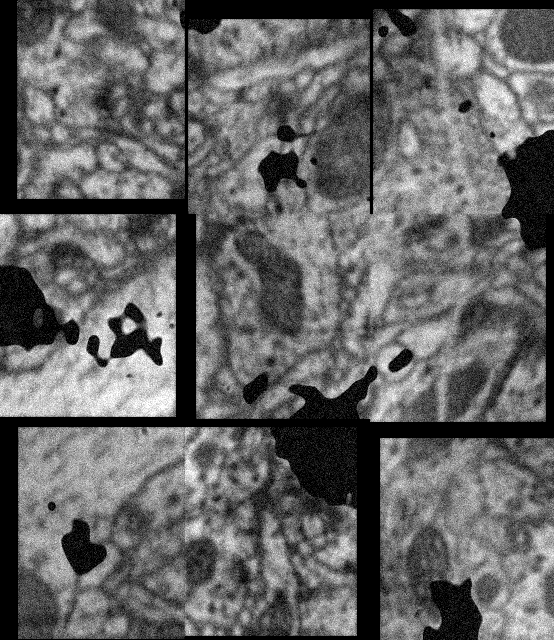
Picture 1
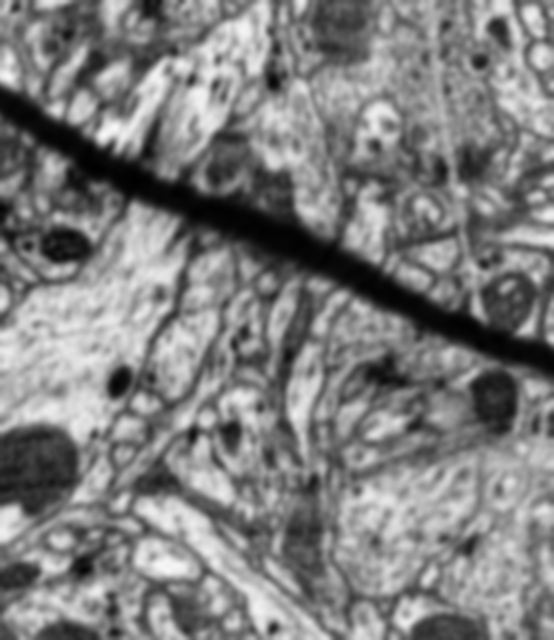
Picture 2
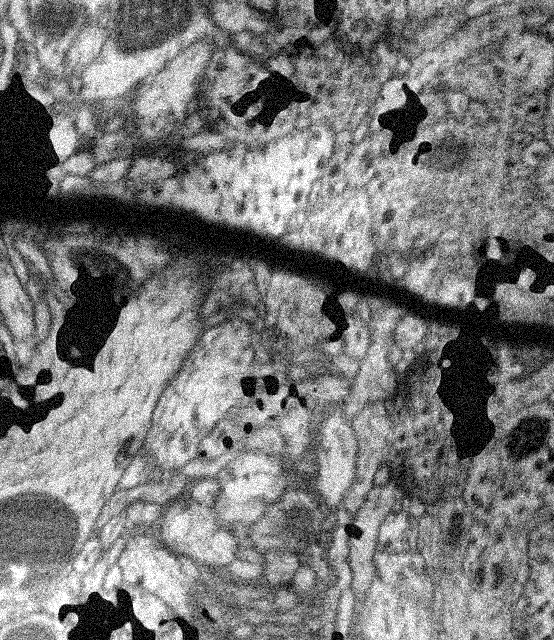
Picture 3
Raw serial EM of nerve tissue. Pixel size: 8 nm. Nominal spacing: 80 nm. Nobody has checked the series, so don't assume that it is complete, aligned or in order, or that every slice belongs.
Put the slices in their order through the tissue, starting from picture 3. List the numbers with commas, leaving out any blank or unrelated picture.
3, 2, 1

